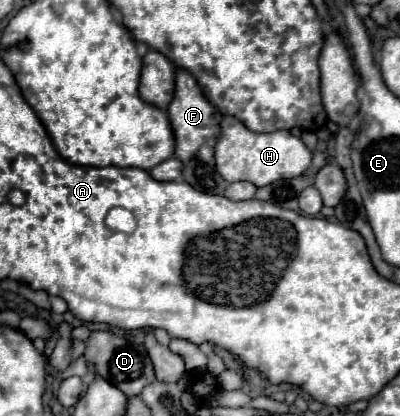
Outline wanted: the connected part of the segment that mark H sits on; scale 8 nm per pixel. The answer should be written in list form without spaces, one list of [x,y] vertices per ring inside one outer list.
[[[236,117],[222,119],[222,135],[216,143],[216,169],[228,181],[250,181],[256,187],[270,185],[280,179],[292,179],[302,175],[312,163],[310,149],[292,135],[290,131],[274,133],[254,133]]]

